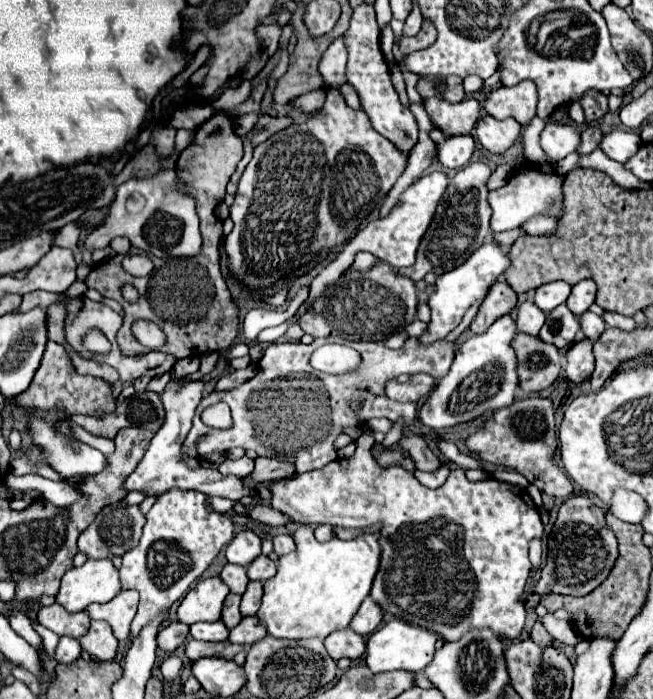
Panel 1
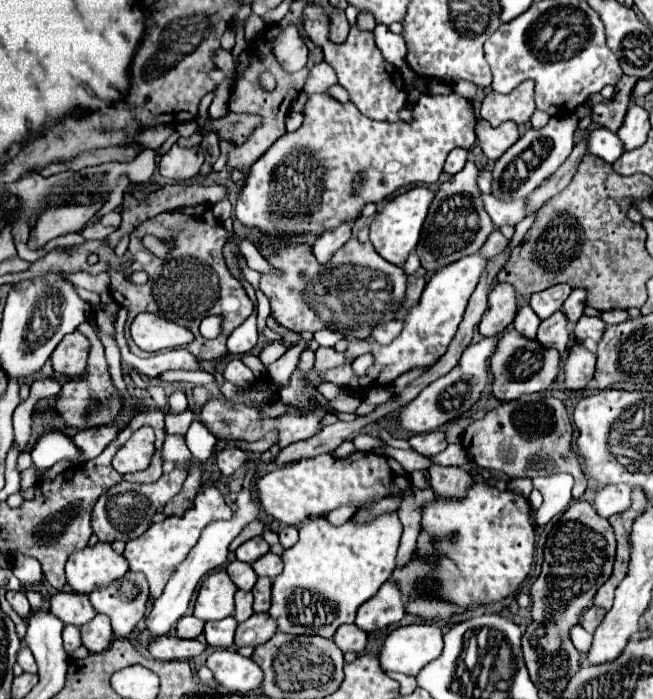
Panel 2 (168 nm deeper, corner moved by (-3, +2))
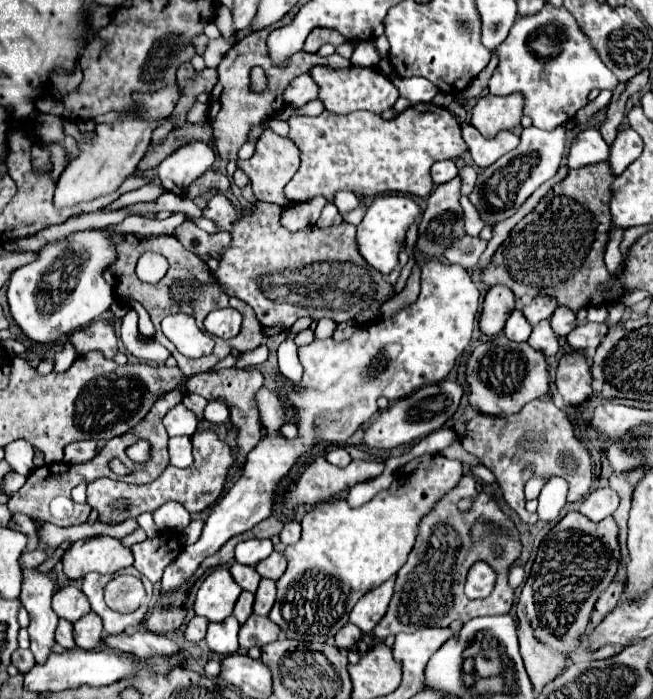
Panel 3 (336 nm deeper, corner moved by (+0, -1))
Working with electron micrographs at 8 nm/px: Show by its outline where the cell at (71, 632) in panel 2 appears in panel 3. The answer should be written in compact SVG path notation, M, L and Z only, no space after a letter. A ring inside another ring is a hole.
M59 620L57 632L55 632L55 642L59 646L63 646L65 650L73 650L75 648L75 640L73 640L73 624L67 620Z

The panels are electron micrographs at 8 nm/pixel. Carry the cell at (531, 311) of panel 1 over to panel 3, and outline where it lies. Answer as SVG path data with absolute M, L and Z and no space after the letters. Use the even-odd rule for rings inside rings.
M521 310L511 312L511 316L503 328L505 336L511 338L513 342L527 342L527 338L531 336L531 330L533 330L533 326L527 322L527 318Z

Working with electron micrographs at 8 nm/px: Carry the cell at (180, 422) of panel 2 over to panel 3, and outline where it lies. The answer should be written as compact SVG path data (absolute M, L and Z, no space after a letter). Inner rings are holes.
M186 394L182 399L182 403L195 413L198 421L202 422L204 420L203 411L205 405L207 404L206 399L204 399L202 396L199 396L198 394Z

